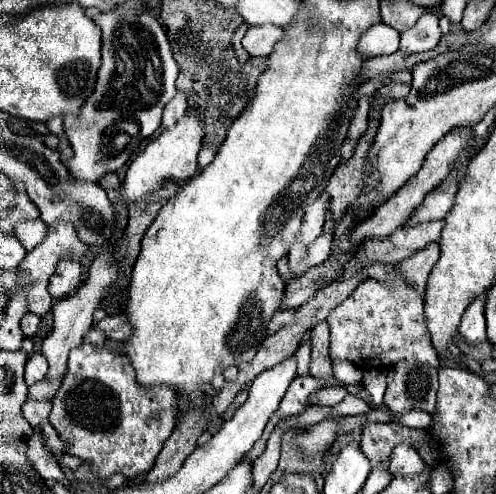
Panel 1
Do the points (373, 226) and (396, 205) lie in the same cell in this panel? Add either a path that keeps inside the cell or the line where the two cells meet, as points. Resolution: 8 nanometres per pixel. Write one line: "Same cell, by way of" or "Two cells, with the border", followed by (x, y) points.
Same cell, by way of (389, 221)

